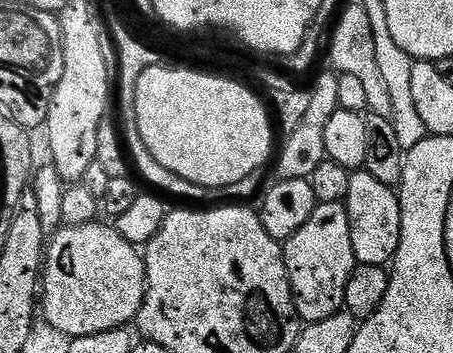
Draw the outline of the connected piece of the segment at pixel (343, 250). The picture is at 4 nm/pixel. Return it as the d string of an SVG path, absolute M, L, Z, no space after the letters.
M344 201L318 203L315 212L311 212L311 220L283 244L283 252L298 318L307 324L317 323L340 313L345 304L347 282L357 265Z

